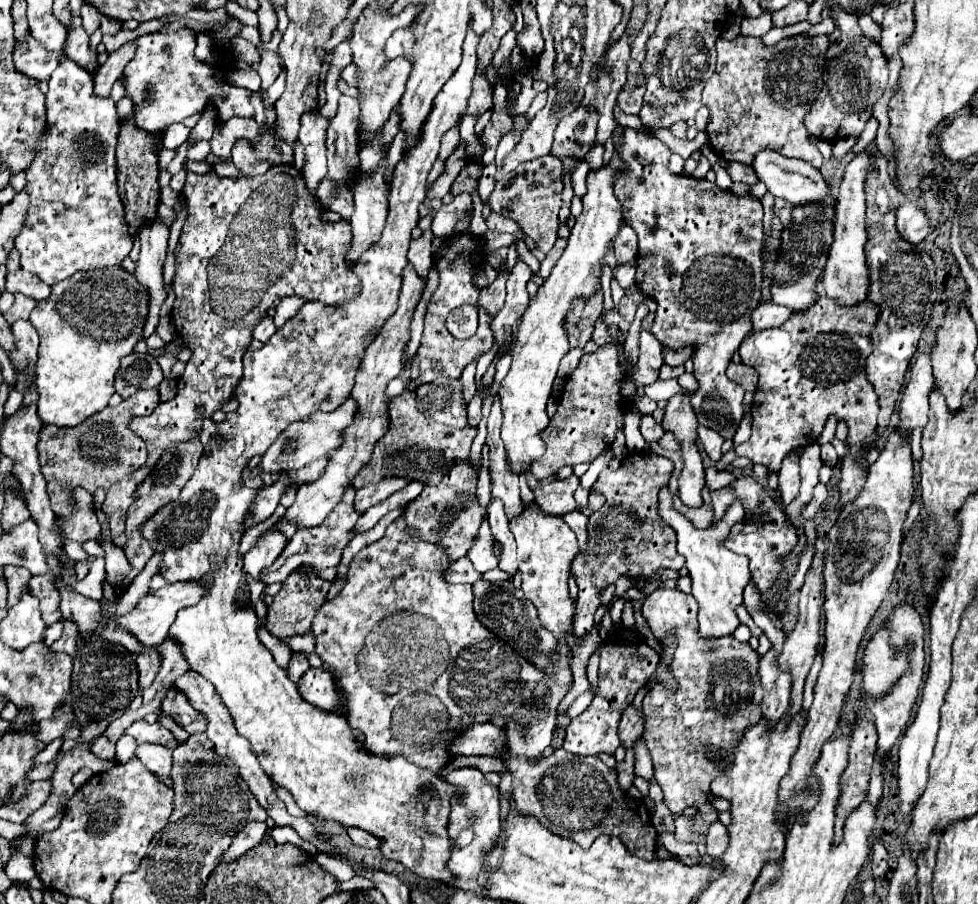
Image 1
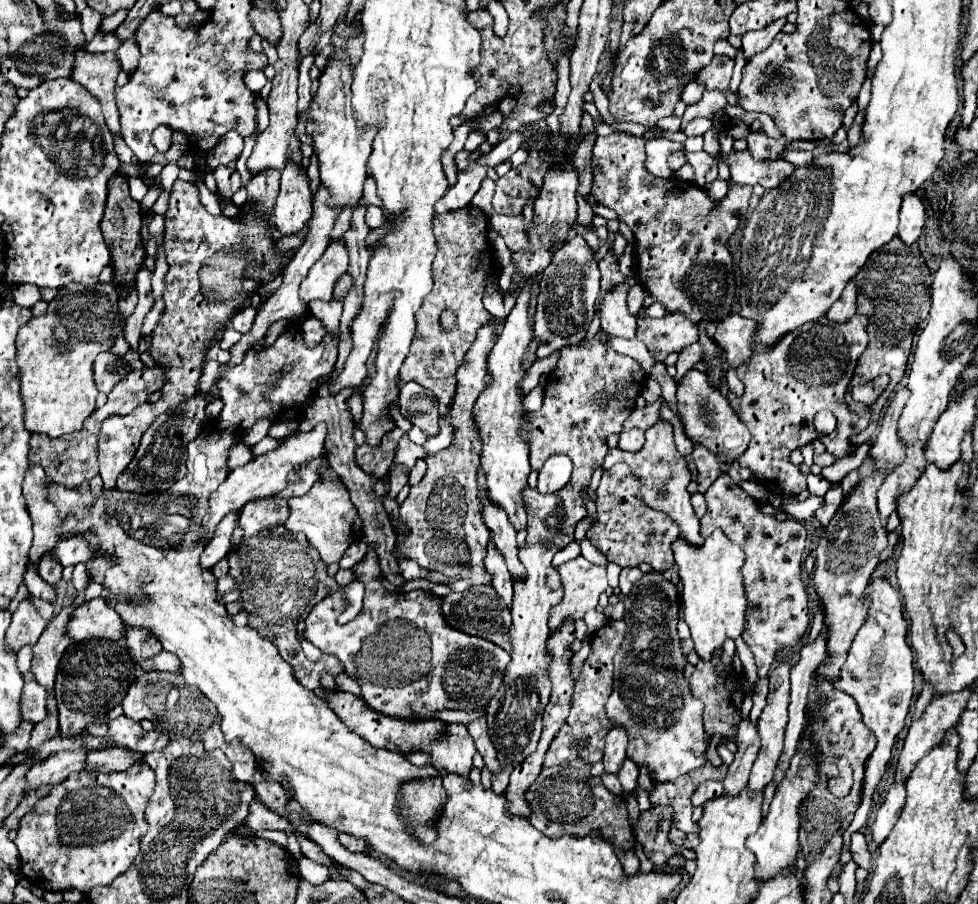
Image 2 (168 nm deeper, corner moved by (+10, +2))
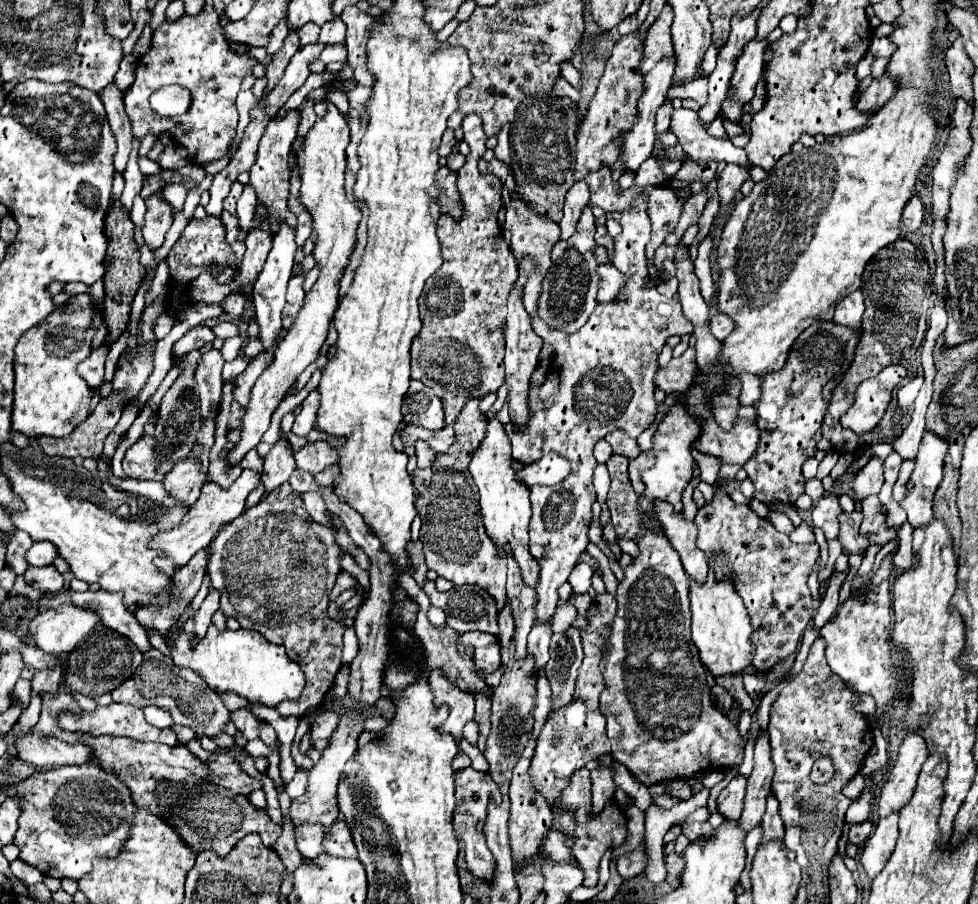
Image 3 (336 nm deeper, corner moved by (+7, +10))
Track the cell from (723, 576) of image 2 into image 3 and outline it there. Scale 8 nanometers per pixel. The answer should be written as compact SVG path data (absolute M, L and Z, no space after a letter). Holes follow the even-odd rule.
M709 572L705 584L693 582L689 588L691 596L691 612L693 612L693 626L691 638L699 650L699 658L709 670L713 678L739 674L743 668L751 666L753 644L751 644L751 620L743 606L741 596L737 596L733 584L729 580L715 582L715 574Z

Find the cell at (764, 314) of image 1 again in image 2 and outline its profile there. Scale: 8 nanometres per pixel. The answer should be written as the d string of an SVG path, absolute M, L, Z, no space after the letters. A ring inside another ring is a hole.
M728 316L718 324L714 340L726 350L732 368L738 368L752 356L752 336L756 328L758 324L744 316Z

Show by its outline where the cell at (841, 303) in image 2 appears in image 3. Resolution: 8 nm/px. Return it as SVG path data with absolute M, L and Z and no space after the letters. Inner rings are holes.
M857 290L853 294L849 294L847 298L843 298L837 308L835 308L835 324L853 328L853 332L859 334L861 330L861 316L865 312L865 304L863 304L863 294Z

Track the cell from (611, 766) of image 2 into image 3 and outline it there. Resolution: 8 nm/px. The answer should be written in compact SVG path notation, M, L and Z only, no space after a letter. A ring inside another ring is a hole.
M597 768L591 770L591 818L595 818L607 804L607 800L615 792L613 770L611 768Z

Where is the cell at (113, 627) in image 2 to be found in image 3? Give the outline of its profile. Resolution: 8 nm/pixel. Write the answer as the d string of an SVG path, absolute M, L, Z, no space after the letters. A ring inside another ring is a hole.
M73 604L49 608L37 614L29 624L29 634L37 648L51 656L69 654L93 628L101 624L91 610Z

